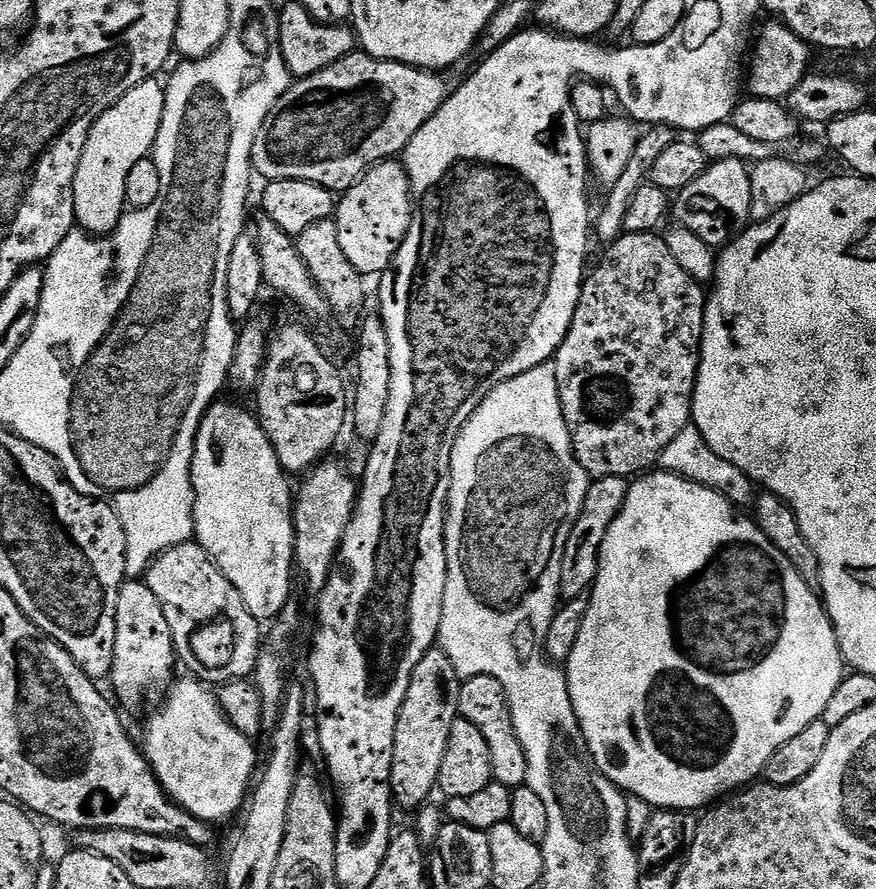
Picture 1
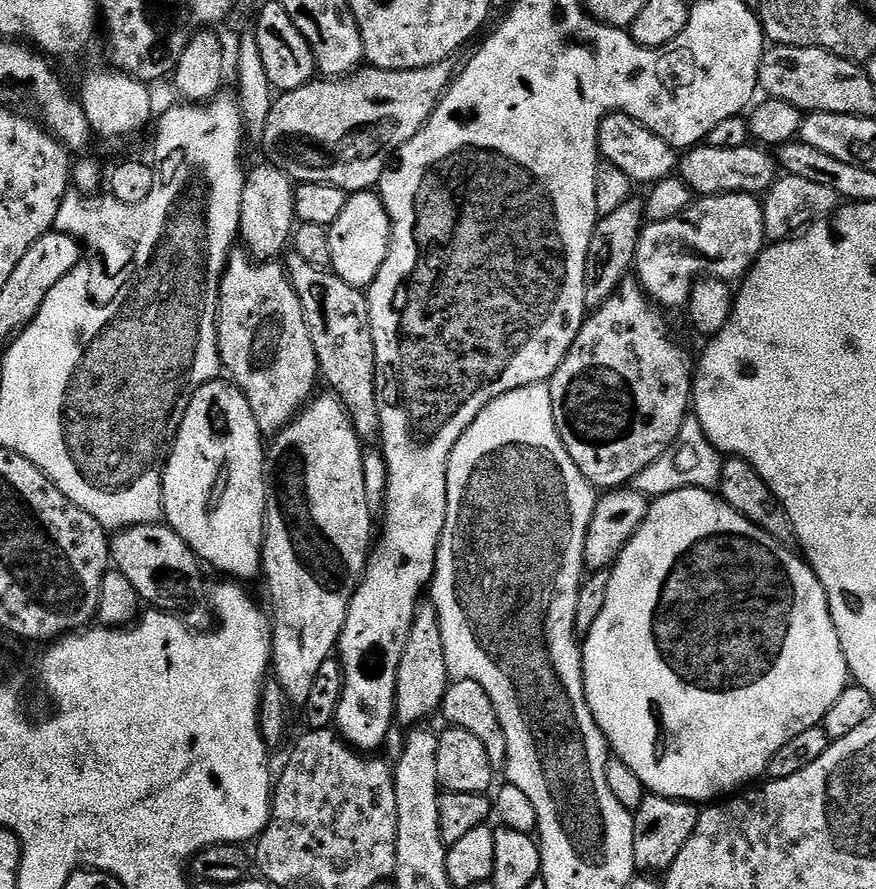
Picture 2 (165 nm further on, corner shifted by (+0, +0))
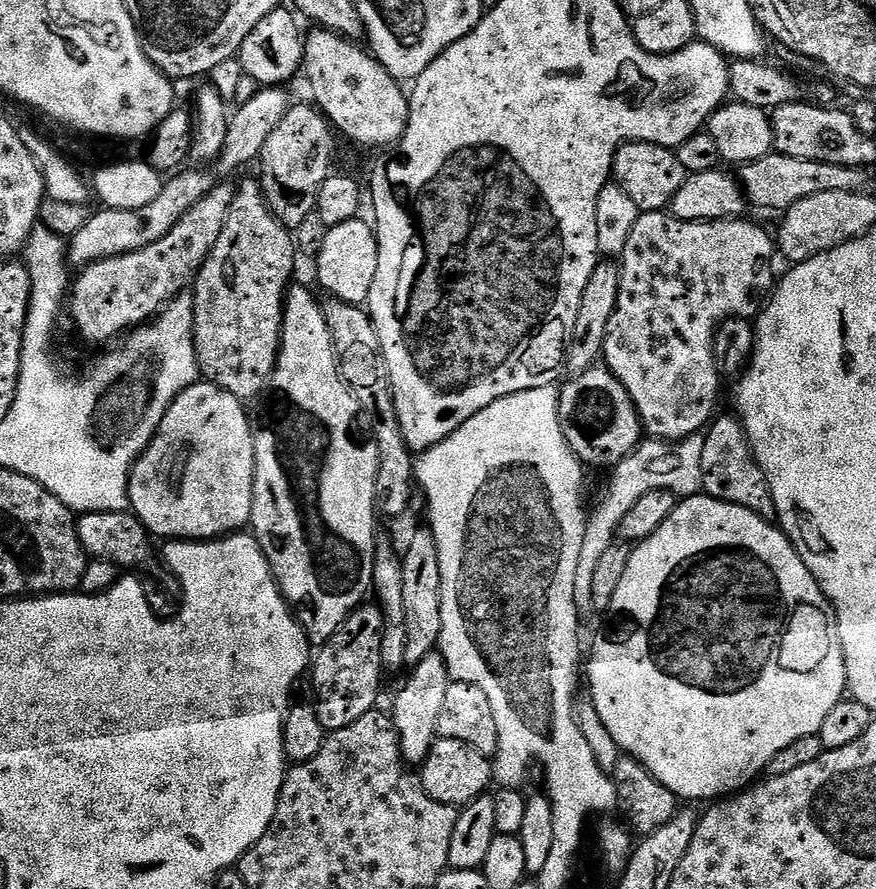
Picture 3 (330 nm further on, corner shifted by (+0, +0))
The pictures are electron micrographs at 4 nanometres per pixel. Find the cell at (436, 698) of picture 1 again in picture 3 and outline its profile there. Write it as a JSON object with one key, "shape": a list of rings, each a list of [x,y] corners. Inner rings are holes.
{"shape":[[[423,527],[409,538],[404,552],[402,550],[403,609],[406,612],[405,662],[408,666],[422,662],[426,654],[437,651],[442,634],[442,566],[438,562],[438,542],[431,527]]]}

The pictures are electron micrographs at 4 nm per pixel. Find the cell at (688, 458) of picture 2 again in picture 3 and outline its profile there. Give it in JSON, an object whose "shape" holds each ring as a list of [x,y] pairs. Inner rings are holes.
{"shape":[[[703,435],[688,436],[684,440],[673,440],[665,442],[658,439],[645,439],[638,447],[632,449],[626,458],[622,458],[611,469],[612,477],[608,480],[608,485],[604,488],[604,497],[600,500],[600,505],[596,510],[587,517],[586,534],[582,538],[582,555],[578,557],[578,570],[574,574],[574,606],[578,610],[581,621],[588,622],[588,619],[597,615],[594,610],[594,602],[592,600],[592,580],[594,579],[594,570],[598,567],[598,561],[606,554],[606,550],[610,550],[610,546],[617,543],[620,535],[620,526],[622,518],[626,518],[626,514],[630,514],[630,506],[634,506],[634,502],[638,502],[638,498],[642,498],[642,494],[650,494],[650,490],[657,488],[658,490],[670,490],[678,498],[687,498],[695,496],[703,489],[702,482],[702,446],[704,445]]]}

